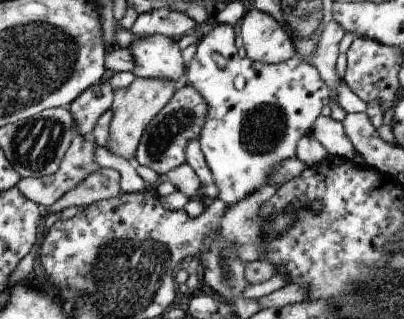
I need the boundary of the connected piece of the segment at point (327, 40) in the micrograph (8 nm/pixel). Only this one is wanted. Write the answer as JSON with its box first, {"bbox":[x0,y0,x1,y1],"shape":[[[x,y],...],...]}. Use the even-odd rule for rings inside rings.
{"bbox":[311,20,348,122],"shape":[[[332,20],[319,35],[317,39],[317,45],[315,45],[315,51],[311,55],[313,59],[314,67],[319,73],[321,79],[330,91],[330,103],[331,117],[336,121],[343,122],[348,115],[337,103],[335,103],[335,97],[337,97],[337,85],[341,85],[342,78],[337,75],[337,69],[335,63],[340,55],[339,44],[345,35],[345,29]]]}

